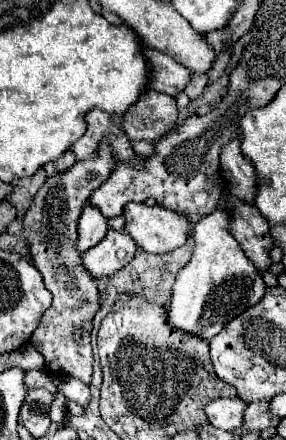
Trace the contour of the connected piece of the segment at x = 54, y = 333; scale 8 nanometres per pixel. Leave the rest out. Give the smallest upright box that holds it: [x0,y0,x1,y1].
[22,142,114,384]

